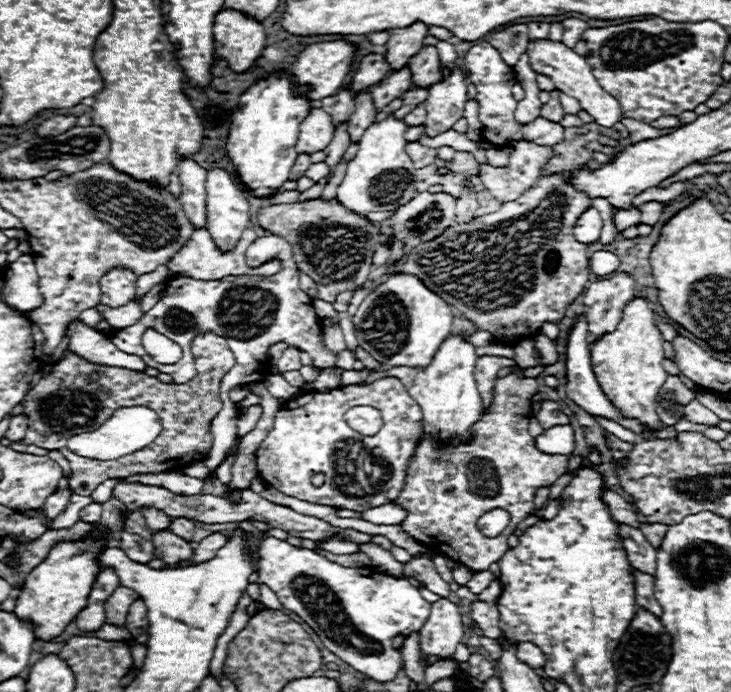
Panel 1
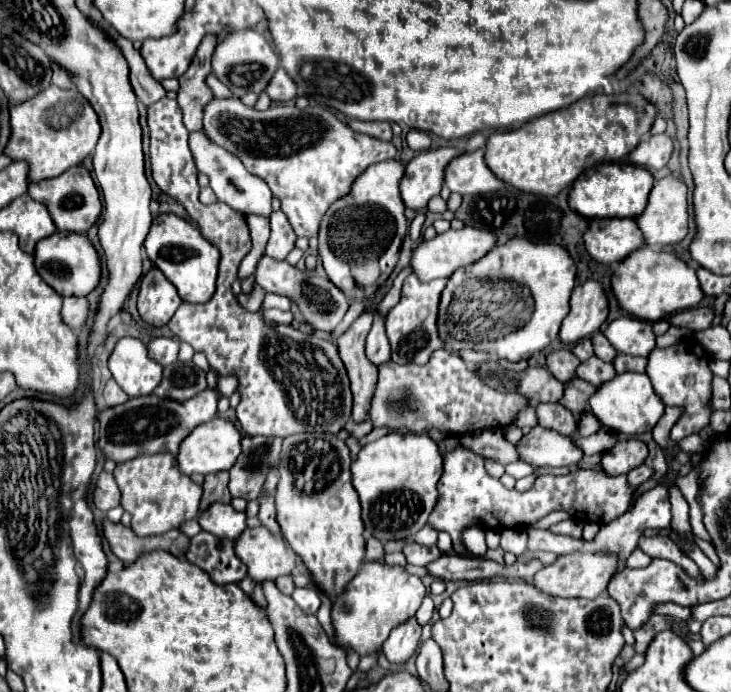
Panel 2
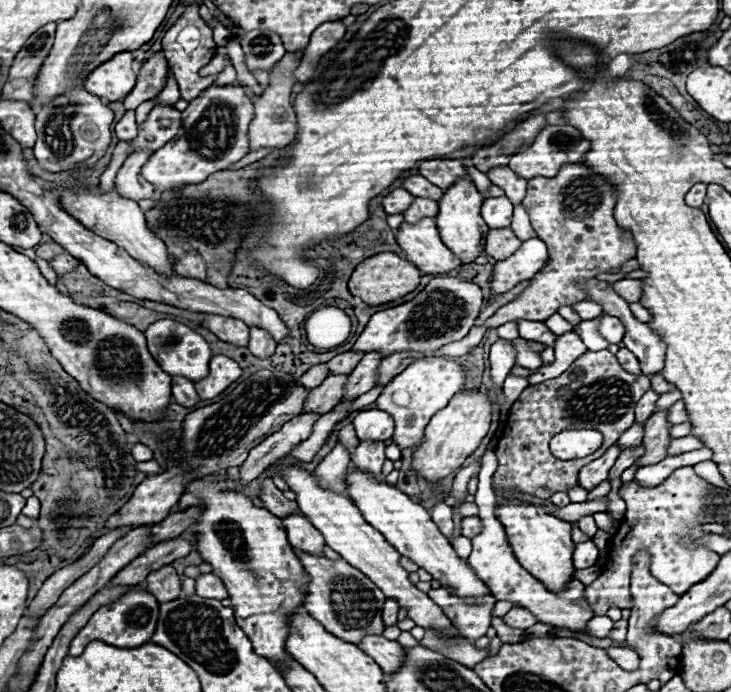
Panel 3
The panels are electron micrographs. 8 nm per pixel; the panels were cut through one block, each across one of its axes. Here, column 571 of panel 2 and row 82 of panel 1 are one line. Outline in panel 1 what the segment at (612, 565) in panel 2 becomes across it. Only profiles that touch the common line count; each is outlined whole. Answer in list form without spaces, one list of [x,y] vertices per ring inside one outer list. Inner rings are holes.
[[[540,40],[540,42],[530,42],[528,44],[528,56],[530,56],[530,64],[534,68],[534,72],[538,74],[546,74],[552,78],[552,82],[556,84],[558,90],[562,90],[564,94],[576,98],[582,106],[582,110],[586,110],[596,124],[612,128],[616,122],[622,122],[622,108],[618,104],[618,100],[610,94],[606,94],[598,80],[592,74],[592,68],[588,66],[588,62],[578,56],[572,48],[564,46],[562,42],[552,42],[552,40]]]

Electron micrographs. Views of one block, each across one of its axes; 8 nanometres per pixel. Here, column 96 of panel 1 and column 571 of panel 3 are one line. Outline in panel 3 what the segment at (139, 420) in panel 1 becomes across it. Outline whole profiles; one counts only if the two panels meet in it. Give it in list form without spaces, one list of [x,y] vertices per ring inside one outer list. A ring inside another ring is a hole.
[[[590,428],[562,430],[550,440],[550,450],[560,460],[574,460],[596,452],[602,446],[602,440],[604,438],[598,430]]]

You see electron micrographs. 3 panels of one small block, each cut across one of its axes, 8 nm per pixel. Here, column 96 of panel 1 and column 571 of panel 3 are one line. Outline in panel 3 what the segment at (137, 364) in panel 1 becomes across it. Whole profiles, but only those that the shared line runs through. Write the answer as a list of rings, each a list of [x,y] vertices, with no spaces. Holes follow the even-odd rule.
[[[566,332],[566,334],[558,336],[554,352],[556,352],[556,360],[550,366],[538,368],[534,374],[530,374],[530,384],[540,382],[540,380],[558,378],[564,370],[568,370],[568,366],[576,358],[580,358],[580,354],[586,352],[586,346],[584,346],[584,342],[580,340],[580,336],[576,332]]]

